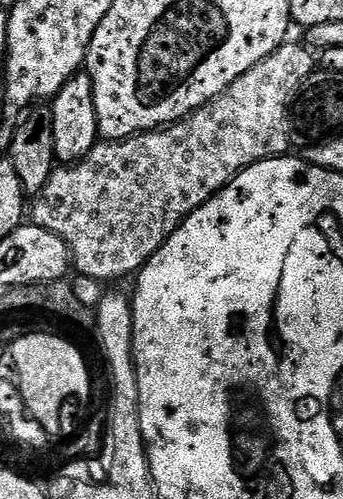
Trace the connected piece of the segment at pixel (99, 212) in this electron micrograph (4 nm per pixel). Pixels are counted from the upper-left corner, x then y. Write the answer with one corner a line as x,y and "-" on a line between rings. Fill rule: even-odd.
292,42
282,44
270,56
263,58
263,62
255,62
255,66
251,66
251,70
247,70
247,74
235,78
235,82
231,82
231,86
227,86
227,90
223,90
223,94
219,94
211,102
207,102
202,108
195,110
190,116
185,117
184,120
176,124
170,124
152,132
140,132
138,136
129,136
125,140
101,140
93,147
91,154
87,154
87,158
83,158
78,164
54,167
53,173
47,178
47,184
43,186
43,190
32,197
32,223
39,225
43,230
47,230
59,238
63,238
63,242
69,248
72,267
74,269
78,268
76,271
80,275
86,276
87,278
95,278
102,282
108,282
108,280
121,280
124,276
130,275
129,277
132,277
134,274
140,272
141,267
164,246
168,236
196,208
203,206
216,192
227,187
241,171
264,160
274,160
275,157
286,155
290,151
290,125
287,123
287,105
296,97
297,92
301,89
301,83
315,70
314,53
304,43
301,44
292,44

